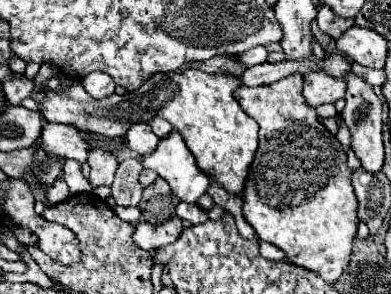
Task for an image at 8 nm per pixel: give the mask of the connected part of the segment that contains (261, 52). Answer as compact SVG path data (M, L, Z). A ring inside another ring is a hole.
M259 45L259 47L255 47L255 49L249 49L247 53L241 53L241 55L239 55L241 63L245 63L247 67L265 63L267 57L269 57L269 51L267 51L267 47L263 47L263 45Z

